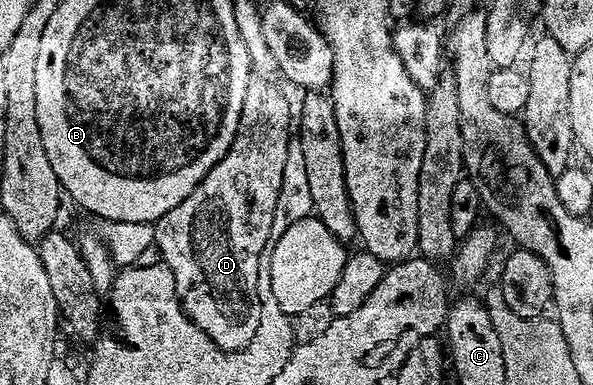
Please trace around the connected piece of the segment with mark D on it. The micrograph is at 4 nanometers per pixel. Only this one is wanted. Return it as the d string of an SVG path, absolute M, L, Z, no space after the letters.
M254 79L247 90L243 118L239 118L237 137L228 154L210 170L191 195L155 225L155 248L161 251L160 259L175 274L181 307L207 335L213 337L216 344L230 352L241 352L251 346L259 334L263 318L263 257L275 236L273 228L277 224L277 207L287 170L289 141L295 136L295 104L265 80L268 79Z

